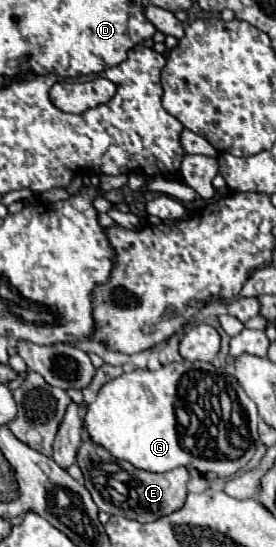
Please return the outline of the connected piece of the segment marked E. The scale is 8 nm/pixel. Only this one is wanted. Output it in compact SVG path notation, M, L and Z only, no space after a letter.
M88 435L82 439L76 463L84 473L86 489L90 491L94 503L100 511L106 511L108 515L122 515L126 519L148 523L156 521L158 517L164 517L166 513L172 513L174 509L180 509L186 501L188 471L184 467L176 467L166 473L148 473L130 465L128 461L112 457Z

